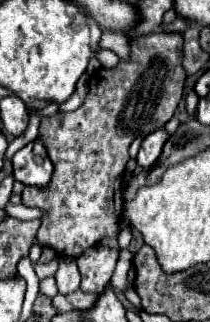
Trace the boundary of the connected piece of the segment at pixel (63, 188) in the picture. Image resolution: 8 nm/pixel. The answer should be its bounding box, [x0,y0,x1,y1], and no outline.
[22,33,186,259]

